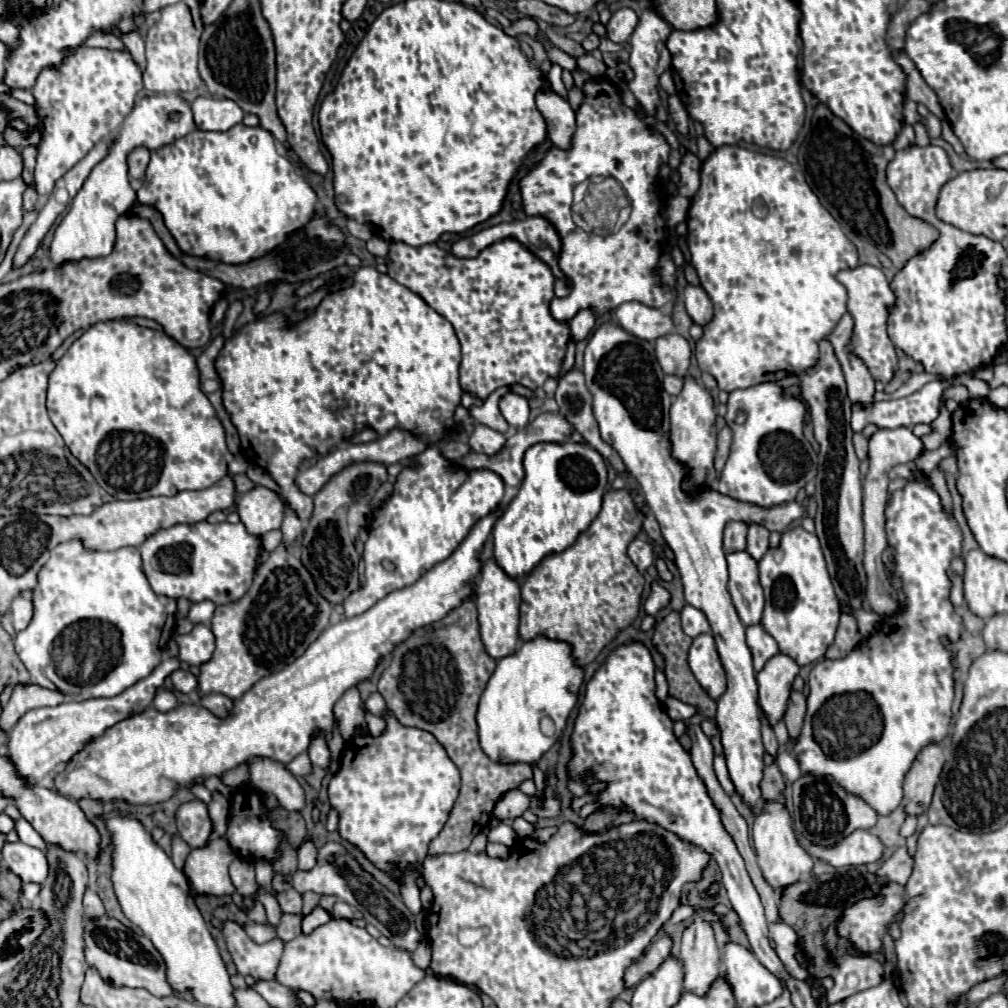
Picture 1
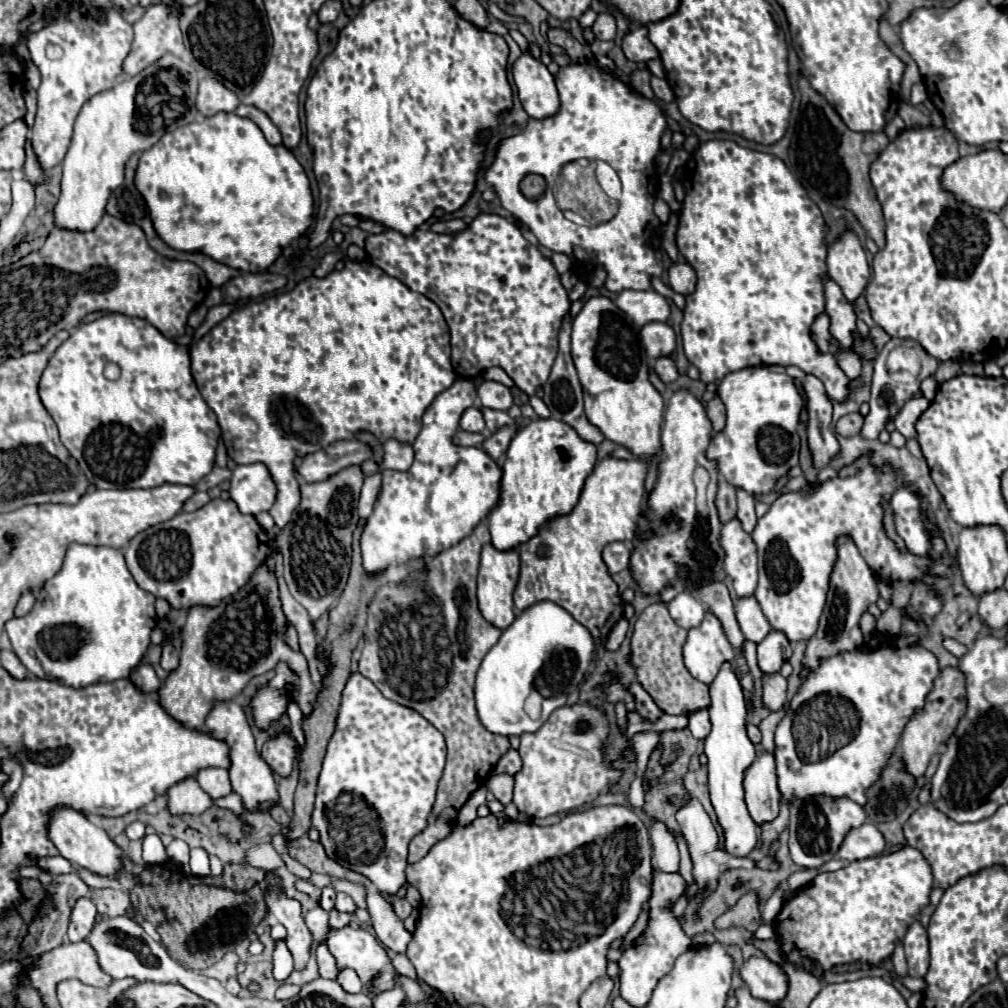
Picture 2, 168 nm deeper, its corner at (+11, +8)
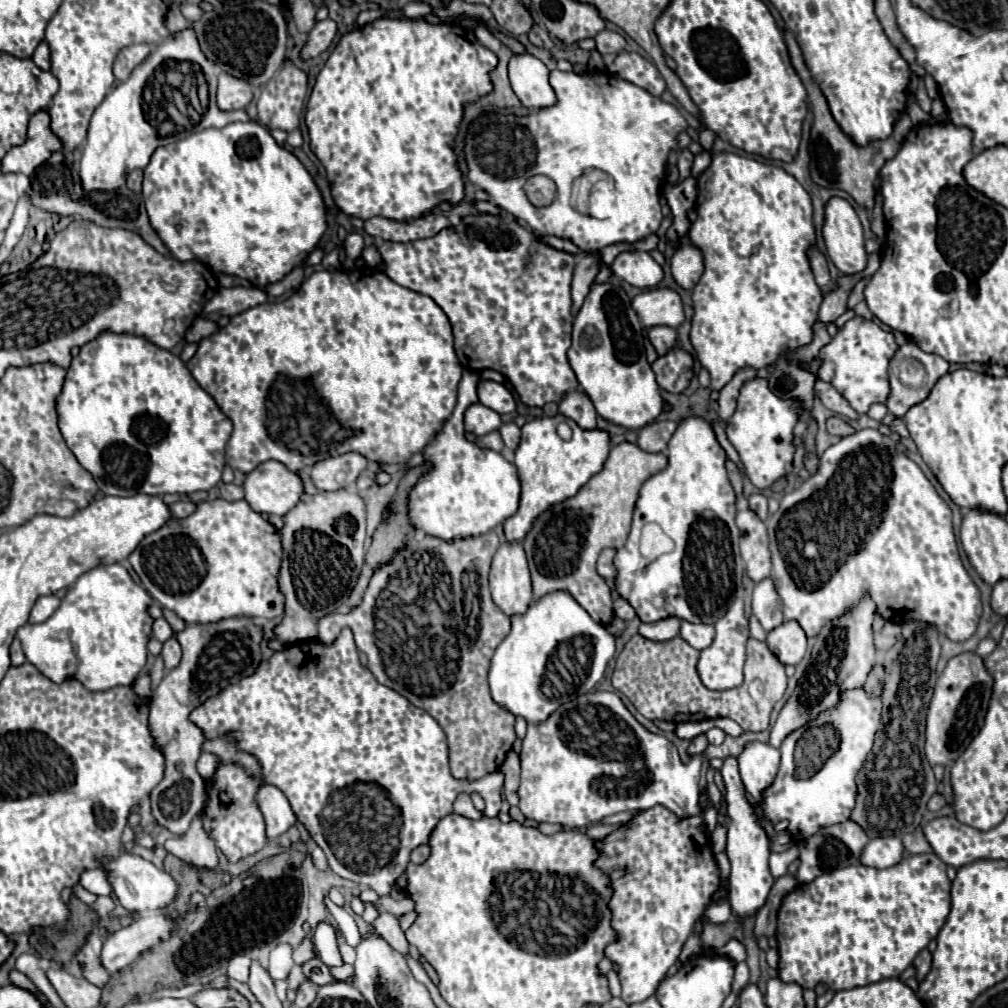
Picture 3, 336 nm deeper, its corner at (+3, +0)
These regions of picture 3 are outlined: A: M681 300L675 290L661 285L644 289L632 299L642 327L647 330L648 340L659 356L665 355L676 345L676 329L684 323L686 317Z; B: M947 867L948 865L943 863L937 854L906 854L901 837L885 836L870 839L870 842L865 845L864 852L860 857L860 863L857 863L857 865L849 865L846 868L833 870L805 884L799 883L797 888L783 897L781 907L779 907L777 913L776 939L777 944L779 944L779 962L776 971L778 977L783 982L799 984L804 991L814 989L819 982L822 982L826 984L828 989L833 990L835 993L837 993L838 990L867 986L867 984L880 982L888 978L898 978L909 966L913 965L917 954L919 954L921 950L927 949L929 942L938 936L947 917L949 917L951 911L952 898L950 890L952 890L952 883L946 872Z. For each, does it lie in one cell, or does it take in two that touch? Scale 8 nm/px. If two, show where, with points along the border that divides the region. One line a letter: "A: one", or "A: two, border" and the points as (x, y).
A: two, border (675, 329), (668, 325), (653, 325), (647, 330)
B: two, border (905, 853), (897, 863), (889, 867), (879, 868), (860, 863)

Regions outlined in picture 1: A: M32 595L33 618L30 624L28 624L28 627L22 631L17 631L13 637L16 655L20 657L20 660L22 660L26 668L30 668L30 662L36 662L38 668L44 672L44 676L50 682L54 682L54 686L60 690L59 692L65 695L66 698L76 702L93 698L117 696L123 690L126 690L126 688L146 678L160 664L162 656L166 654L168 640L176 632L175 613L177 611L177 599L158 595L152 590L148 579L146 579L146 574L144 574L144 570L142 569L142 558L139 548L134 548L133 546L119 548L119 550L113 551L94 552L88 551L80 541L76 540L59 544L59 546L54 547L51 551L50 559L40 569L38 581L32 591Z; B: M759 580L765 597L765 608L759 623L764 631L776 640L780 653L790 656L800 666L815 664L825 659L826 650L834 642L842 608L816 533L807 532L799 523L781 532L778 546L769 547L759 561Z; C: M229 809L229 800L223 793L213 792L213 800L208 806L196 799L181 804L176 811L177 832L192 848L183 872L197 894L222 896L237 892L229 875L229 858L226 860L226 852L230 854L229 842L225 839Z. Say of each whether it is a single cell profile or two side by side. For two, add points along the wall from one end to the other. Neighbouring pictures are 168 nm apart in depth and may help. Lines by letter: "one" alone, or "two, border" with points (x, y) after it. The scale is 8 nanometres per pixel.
A: one
B: one
C: two, border (207, 806), (207, 814), (211, 822), (210, 836), (202, 846), (192, 849)

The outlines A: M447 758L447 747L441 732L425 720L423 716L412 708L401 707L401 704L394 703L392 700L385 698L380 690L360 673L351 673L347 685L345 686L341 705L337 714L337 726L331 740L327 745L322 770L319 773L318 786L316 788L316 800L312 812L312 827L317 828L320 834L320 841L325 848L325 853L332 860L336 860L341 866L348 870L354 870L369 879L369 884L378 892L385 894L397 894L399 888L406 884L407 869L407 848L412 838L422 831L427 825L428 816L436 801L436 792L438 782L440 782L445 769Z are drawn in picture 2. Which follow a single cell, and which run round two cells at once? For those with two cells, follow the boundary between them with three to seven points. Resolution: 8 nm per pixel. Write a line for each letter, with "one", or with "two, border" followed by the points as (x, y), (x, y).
A: one

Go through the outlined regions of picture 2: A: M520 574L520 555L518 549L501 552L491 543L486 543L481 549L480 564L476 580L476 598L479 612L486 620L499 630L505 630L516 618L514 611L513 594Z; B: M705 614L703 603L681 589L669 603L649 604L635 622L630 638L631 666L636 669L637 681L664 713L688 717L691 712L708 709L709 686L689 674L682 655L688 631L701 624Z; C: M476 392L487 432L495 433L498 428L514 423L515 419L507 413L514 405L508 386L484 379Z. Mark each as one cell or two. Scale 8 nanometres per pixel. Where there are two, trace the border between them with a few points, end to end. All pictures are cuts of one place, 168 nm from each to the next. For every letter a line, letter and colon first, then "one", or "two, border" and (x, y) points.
A: one
B: two, border (666, 603), (665, 605), (670, 617), (678, 625), (688, 630)
C: two, border (479, 405), (482, 404), (486, 407), (506, 412)

